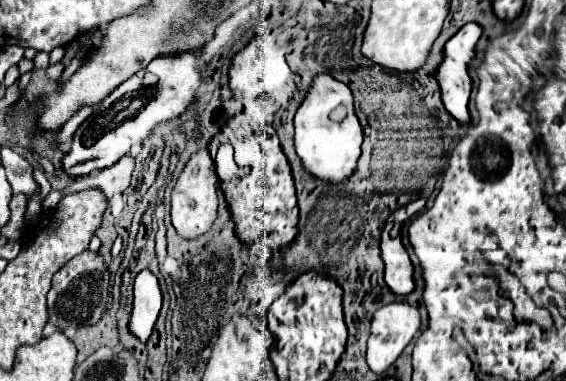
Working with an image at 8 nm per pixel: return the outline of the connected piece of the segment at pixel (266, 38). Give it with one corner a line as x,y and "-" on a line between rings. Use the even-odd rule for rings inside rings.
270,27
260,29
256,37
234,55
228,75
230,75
230,89
238,91
244,97
256,97
266,91
280,89
292,77
292,71
284,59
284,51
282,51
278,33
274,33

